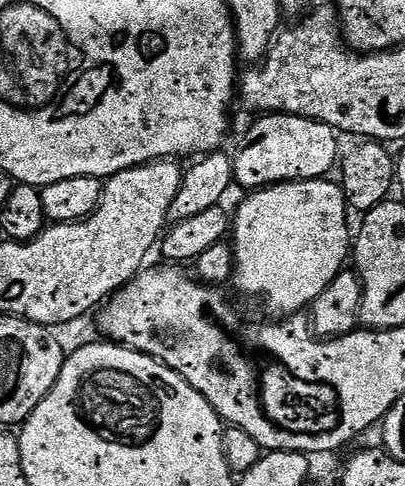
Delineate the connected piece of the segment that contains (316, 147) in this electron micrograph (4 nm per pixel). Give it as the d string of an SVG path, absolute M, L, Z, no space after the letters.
M264 113L257 119L260 120L245 133L240 148L232 155L232 177L237 188L273 187L276 183L323 179L331 176L331 171L333 174L342 155L333 127L317 119L283 113Z

